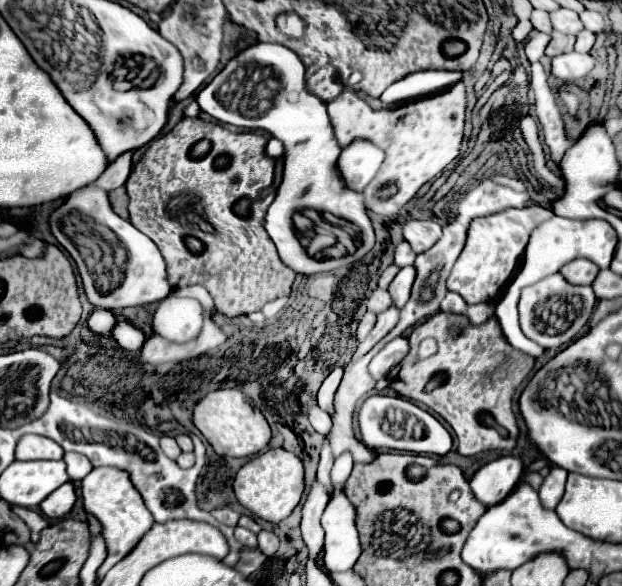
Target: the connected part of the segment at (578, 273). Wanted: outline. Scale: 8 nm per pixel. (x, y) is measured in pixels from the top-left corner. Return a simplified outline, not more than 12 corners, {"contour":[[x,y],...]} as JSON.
{"contour":[[573,259],[559,273],[573,285],[591,285],[599,267]]}

